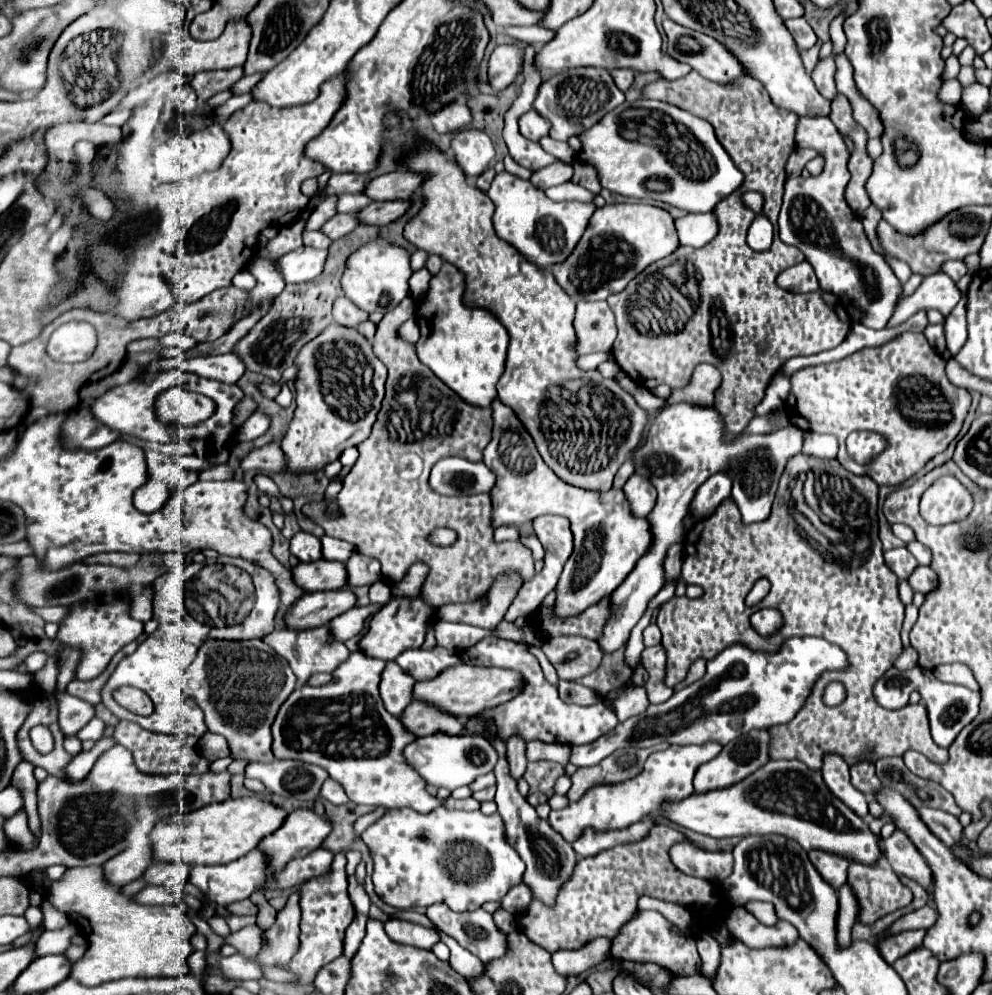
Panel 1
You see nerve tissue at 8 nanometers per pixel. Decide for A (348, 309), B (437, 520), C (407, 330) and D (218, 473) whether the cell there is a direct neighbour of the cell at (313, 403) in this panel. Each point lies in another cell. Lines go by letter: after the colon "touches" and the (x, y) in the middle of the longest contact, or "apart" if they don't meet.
A: touches (344, 325)
B: touches (384, 389)
C: apart
D: apart

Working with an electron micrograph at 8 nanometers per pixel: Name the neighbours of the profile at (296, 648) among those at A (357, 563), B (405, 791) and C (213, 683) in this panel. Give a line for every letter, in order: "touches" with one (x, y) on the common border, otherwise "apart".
A: apart
B: touches (341, 663)
C: touches (283, 658)

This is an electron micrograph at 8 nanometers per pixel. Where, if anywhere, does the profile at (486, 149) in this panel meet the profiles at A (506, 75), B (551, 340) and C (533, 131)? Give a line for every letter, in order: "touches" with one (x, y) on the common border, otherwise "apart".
A: apart
B: touches (459, 165)
C: apart

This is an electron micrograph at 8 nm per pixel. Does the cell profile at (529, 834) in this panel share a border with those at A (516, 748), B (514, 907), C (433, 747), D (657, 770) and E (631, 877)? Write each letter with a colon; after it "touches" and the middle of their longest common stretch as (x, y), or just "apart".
A: touches (508, 763)
B: touches (528, 888)
C: touches (497, 754)
D: touches (558, 832)
E: touches (558, 890)

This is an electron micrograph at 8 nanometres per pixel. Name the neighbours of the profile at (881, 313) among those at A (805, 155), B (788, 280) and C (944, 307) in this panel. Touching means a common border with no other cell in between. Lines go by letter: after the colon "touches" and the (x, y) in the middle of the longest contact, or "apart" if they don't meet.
A: touches (810, 148)
B: touches (814, 272)
C: touches (893, 312)

